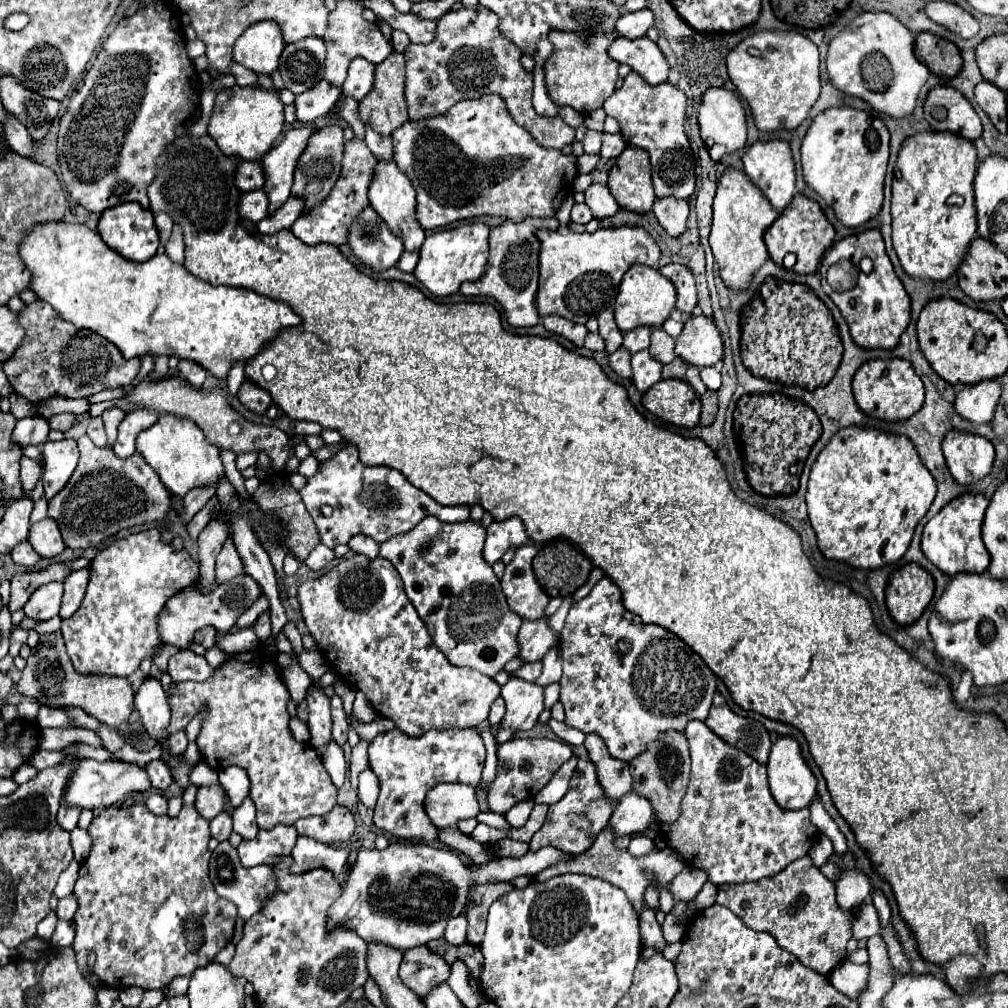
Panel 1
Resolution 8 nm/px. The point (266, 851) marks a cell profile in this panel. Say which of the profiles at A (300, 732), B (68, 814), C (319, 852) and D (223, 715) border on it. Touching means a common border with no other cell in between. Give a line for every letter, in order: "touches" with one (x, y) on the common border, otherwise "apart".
A: apart
B: apart
C: touches (293, 845)
D: touches (276, 824)

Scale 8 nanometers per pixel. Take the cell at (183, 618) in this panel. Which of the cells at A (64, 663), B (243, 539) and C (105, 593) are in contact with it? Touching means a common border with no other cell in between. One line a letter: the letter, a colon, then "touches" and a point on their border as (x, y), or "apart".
A: apart
B: touches (256, 581)
C: touches (163, 608)

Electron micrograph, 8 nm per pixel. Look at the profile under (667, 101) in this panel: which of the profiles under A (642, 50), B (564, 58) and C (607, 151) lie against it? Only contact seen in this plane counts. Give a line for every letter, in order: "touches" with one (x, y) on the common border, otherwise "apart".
A: touches (647, 81)
B: touches (608, 97)
C: touches (623, 138)

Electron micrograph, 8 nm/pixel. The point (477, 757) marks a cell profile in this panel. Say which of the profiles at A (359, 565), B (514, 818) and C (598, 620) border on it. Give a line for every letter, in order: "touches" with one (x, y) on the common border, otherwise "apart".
A: touches (432, 730)
B: apart
C: apart

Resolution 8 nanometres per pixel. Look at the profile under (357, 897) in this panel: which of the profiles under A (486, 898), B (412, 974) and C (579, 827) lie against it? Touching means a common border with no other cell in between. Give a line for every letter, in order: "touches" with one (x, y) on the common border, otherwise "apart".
A: touches (482, 885)
B: touches (415, 947)
C: touches (554, 847)

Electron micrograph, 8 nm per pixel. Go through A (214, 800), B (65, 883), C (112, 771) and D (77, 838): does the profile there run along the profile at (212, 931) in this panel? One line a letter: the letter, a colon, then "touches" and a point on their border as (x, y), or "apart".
A: touches (196, 808)
B: touches (76, 878)
C: touches (111, 805)
D: touches (90, 847)

